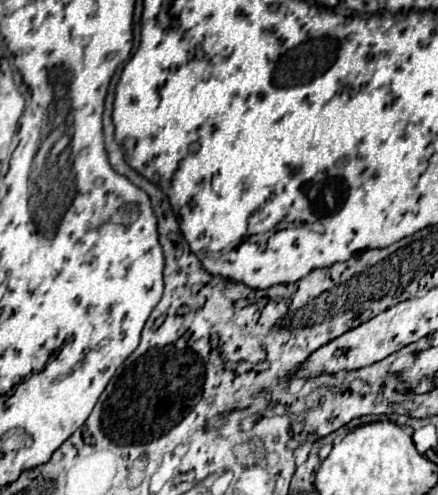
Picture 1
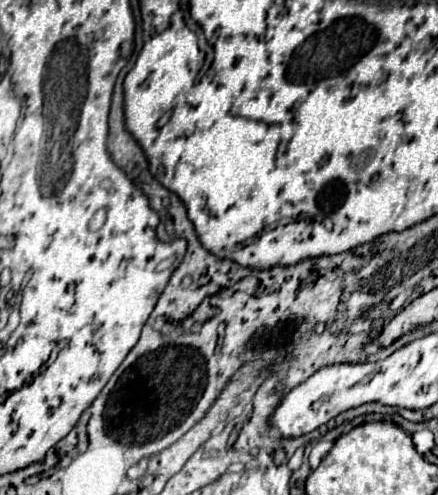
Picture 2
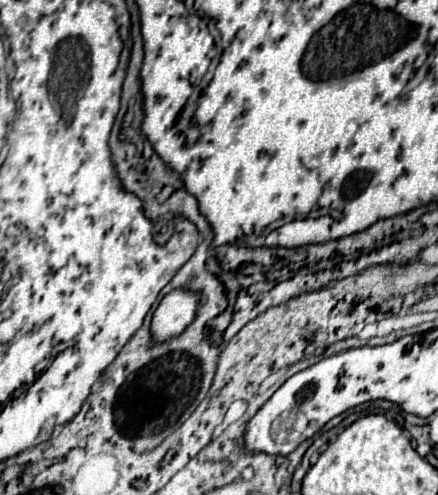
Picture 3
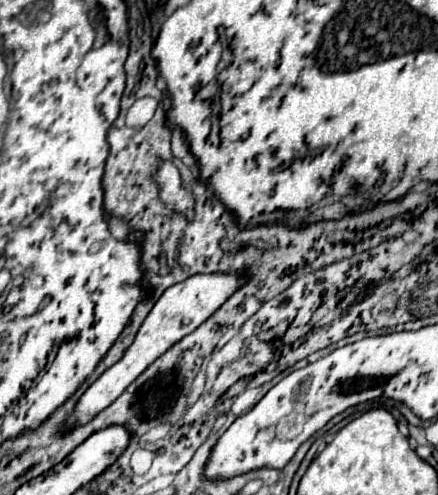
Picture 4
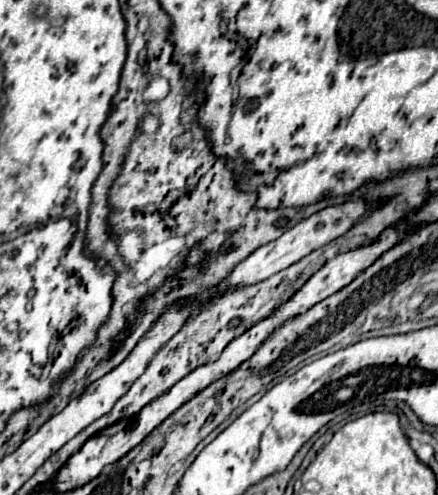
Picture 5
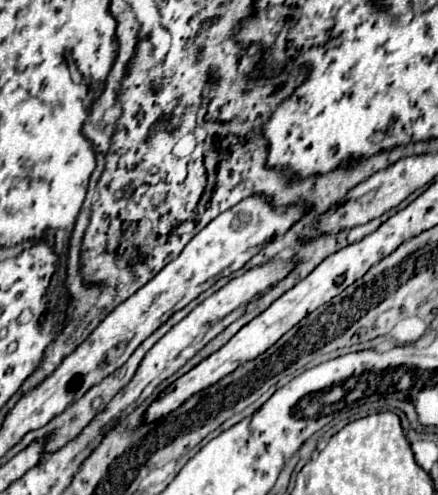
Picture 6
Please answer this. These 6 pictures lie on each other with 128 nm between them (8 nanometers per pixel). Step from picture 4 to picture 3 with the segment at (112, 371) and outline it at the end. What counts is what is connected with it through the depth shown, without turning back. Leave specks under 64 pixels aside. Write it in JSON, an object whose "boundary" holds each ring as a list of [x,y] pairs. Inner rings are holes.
{"boundary":[[[174,290],[168,296],[164,296],[152,320],[154,340],[164,342],[172,336],[178,336],[194,320],[196,306],[198,294],[190,290]]]}

